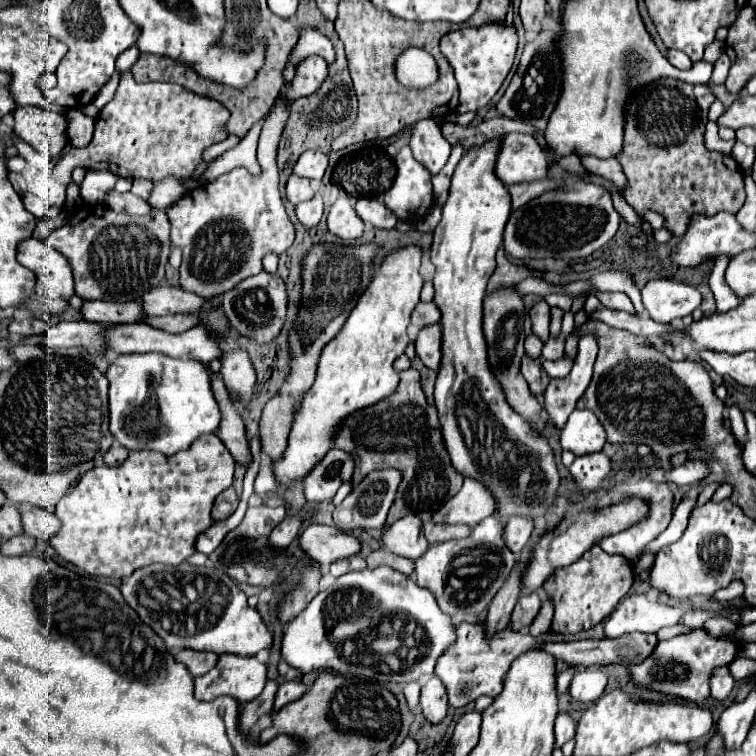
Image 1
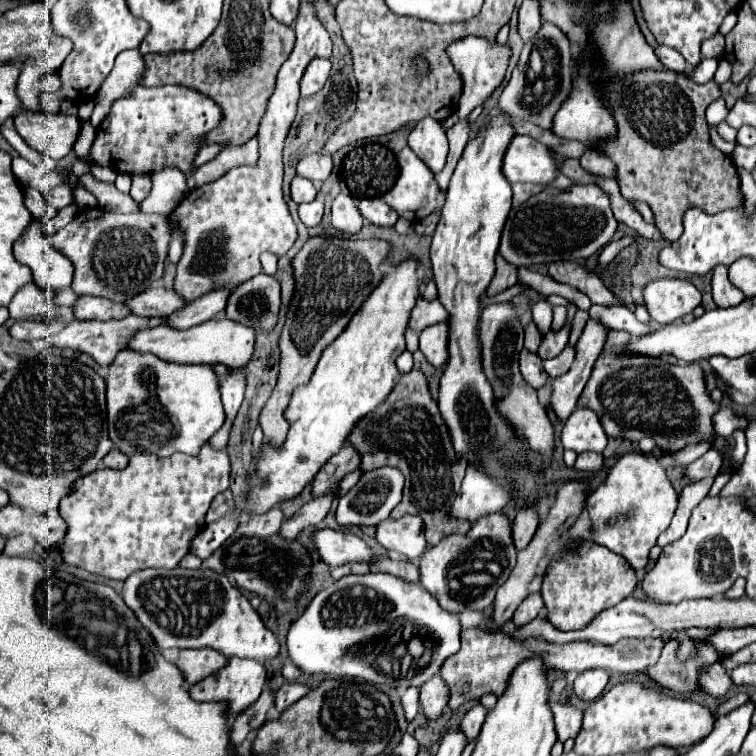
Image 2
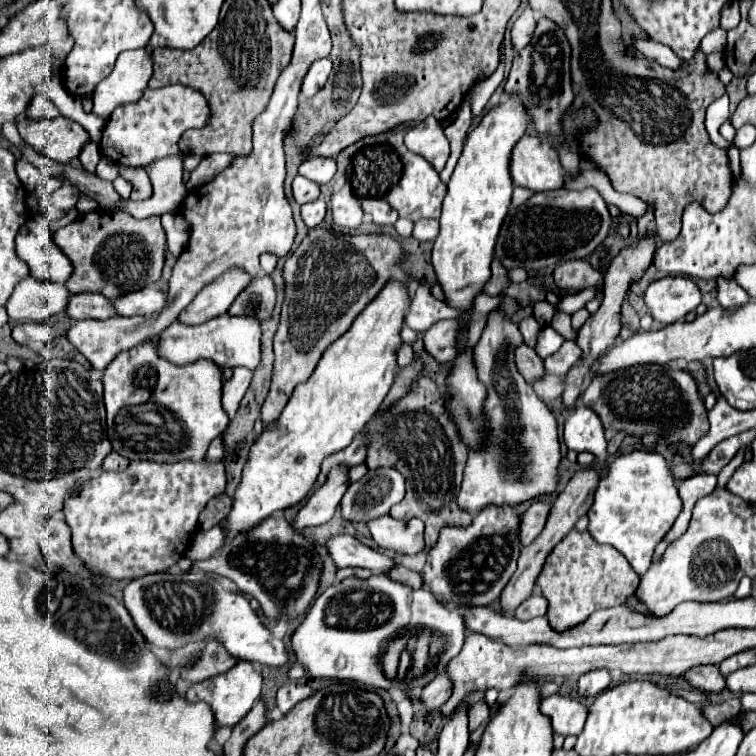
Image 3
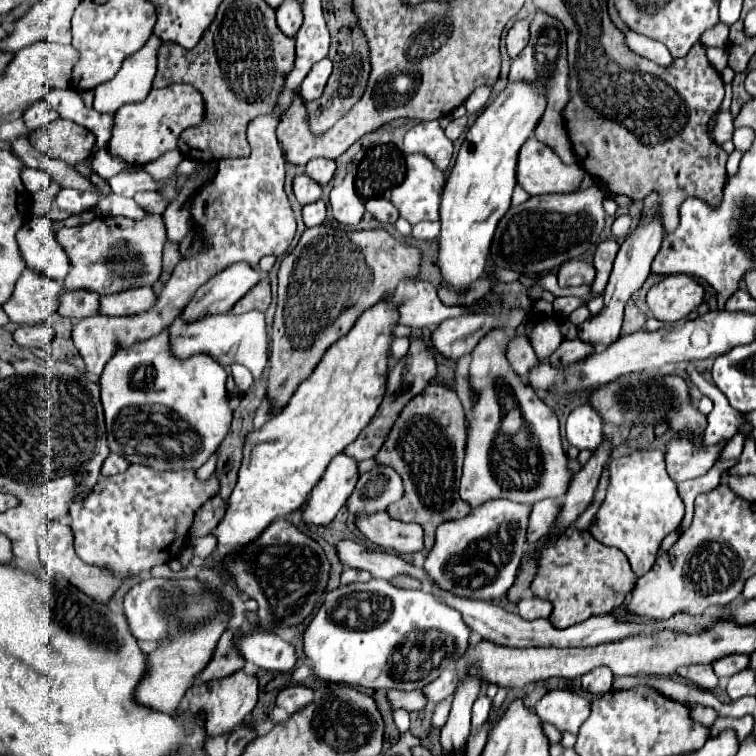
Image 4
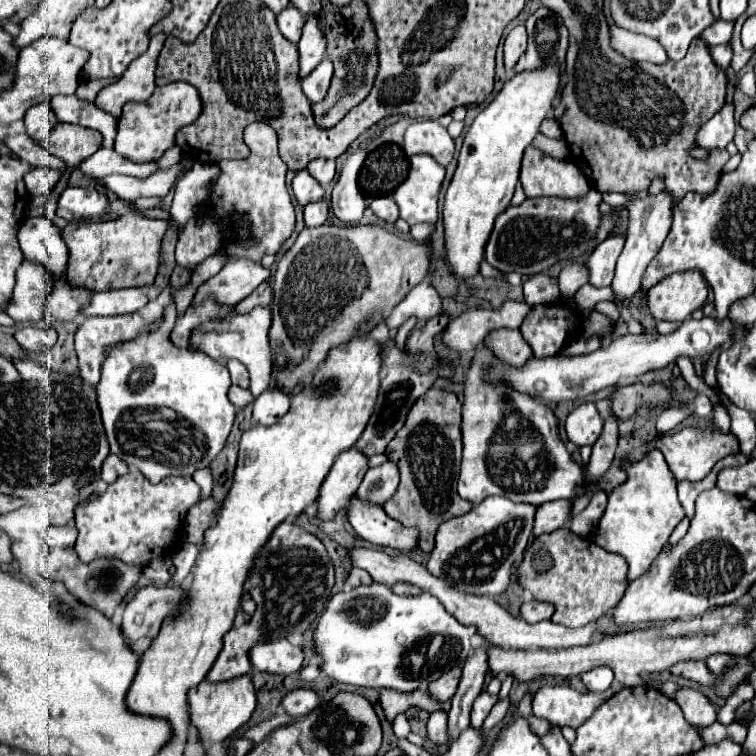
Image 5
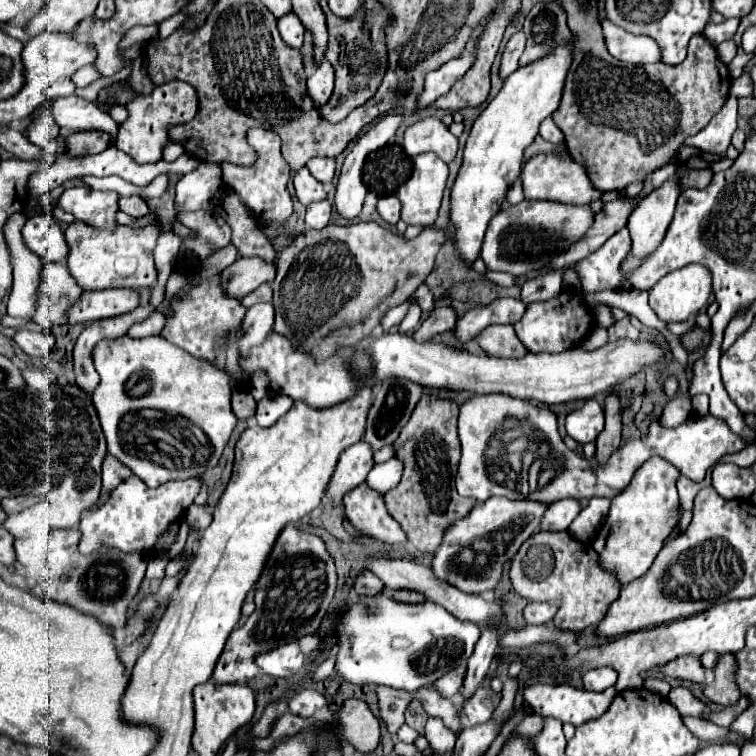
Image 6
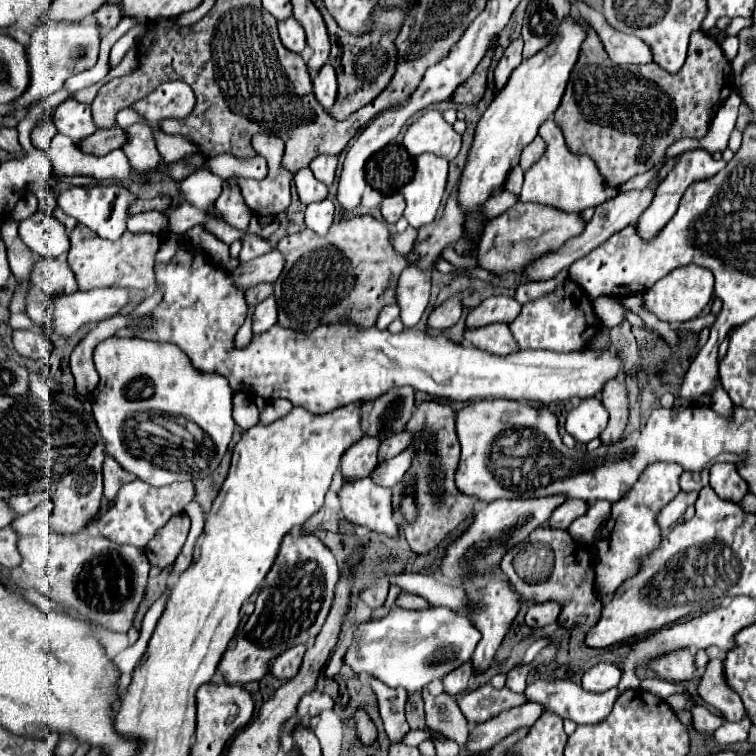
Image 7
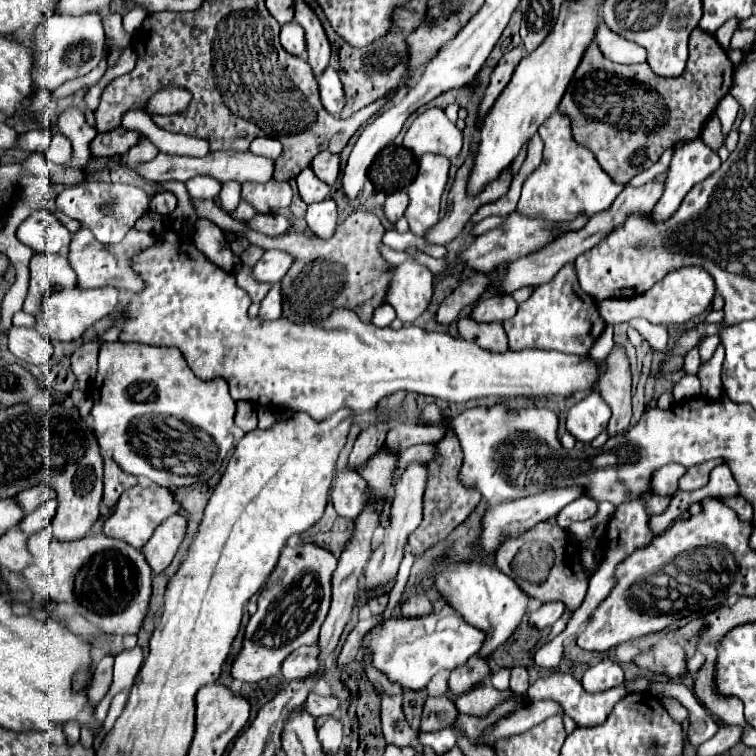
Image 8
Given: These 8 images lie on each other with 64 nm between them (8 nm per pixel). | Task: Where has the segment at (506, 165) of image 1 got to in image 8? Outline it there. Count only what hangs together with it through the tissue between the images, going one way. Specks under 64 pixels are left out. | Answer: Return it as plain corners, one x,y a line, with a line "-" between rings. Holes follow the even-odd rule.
554,112
539,127
538,133
544,142
544,160
524,182
522,196
516,208
518,214
526,218
544,218
556,222
572,220
580,214
596,216
608,210
624,186
612,182
612,178
596,162
594,154
574,142
568,116
562,112

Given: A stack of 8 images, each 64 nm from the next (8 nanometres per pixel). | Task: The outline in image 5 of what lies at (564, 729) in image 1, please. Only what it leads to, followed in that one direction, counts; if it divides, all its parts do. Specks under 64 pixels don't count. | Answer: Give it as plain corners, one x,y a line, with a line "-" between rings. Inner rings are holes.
542,686
532,694
534,716
548,720
556,726
578,728
584,724
608,698
614,690
606,692
578,692
570,686

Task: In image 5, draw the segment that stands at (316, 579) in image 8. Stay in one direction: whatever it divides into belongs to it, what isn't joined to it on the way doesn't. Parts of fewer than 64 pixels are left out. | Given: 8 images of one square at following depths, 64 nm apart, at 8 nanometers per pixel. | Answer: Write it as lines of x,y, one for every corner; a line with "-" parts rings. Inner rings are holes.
282,522
268,540
268,546
260,552
260,558
256,558
256,566
246,582
246,590
256,602
256,612
248,624
224,636
224,648
206,680
215,683
248,674
251,670
250,648
286,638
290,632
304,632
310,628
324,612
324,604
332,596
332,588
334,566
324,544
300,526

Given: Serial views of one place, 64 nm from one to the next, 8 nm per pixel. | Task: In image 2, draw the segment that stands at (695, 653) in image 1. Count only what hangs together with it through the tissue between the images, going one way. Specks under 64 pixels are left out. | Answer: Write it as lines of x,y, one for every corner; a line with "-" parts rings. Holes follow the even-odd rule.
668,642
662,650
660,662
656,666
648,668
648,674
662,686
666,686
674,692
686,694
686,692
698,688
696,676
700,674
700,668
704,664
712,664
716,660
720,660
720,658
716,658
716,654
712,654
712,650
702,650
700,658
692,658
692,662
686,662
686,666
680,666
680,662
676,662
676,642

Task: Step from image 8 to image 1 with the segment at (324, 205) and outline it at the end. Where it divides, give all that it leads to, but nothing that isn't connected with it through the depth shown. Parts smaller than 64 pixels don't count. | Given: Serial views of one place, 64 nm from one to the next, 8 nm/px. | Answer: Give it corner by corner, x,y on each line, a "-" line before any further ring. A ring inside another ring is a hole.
314,196
312,200
296,206
296,216
304,224
304,228
314,228
322,218
322,198

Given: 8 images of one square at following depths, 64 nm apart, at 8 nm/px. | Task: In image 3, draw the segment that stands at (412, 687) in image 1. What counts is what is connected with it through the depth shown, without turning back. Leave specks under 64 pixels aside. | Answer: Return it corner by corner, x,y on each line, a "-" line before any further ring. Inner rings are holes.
404,698
402,702
398,702
398,718
400,718
400,722
402,722
402,732
408,730
408,724
410,724
410,720
412,720
412,716
414,716
414,706
412,706
412,702
408,702
406,698

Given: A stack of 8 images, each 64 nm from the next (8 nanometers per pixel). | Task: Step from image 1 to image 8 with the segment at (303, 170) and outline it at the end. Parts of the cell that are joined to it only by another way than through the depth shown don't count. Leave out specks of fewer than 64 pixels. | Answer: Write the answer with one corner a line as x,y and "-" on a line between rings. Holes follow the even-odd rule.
320,152
314,160
312,160
312,170
316,172
316,176
334,186
338,174
340,174
340,156
338,154
330,154
330,152

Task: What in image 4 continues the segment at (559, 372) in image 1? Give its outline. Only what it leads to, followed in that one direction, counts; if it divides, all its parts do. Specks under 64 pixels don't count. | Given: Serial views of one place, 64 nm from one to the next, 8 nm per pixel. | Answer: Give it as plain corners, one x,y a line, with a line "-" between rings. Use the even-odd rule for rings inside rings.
574,338
574,340
564,340
560,344
560,348
550,356
550,362
554,366
568,366
572,362
578,362
580,358
586,358
588,354
594,352
594,346
592,344
586,344
582,342
580,338

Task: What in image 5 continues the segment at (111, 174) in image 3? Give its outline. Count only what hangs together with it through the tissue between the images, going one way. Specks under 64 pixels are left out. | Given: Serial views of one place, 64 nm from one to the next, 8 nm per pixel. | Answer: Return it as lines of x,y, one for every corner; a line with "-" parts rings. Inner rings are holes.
101,147
96,154
92,154
90,158
82,160
78,164
82,174
88,174
92,178
104,178
108,174
124,174
124,176
134,176
134,178
148,178
154,172
158,172
158,164
156,162
148,162
148,164
136,164
128,158
124,158
122,154
118,154
114,149

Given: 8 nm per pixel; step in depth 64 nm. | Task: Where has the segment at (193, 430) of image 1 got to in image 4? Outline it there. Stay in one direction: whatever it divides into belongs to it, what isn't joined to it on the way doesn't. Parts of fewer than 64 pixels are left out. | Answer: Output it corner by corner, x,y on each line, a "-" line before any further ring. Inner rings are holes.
164,328
164,330
162,330
162,332
160,332
160,334
156,334
156,336
150,336
150,338
146,338
146,340
142,340
142,342
136,342
136,344
132,344
132,346
128,346
128,348
122,348
122,350
118,350
118,352
116,352
116,354
114,354
114,356
112,356
112,358
110,358
110,360
108,360
108,364
106,364
106,366
104,366
104,372
102,372
102,376
100,376
100,382
98,382
98,384
100,384
100,400
102,400
102,408
104,408
104,418
106,418
106,432
108,432
108,442
110,442
110,452
114,452
114,454
120,454
120,456
122,456
122,458
126,458
126,460
128,460
128,462
130,462
130,464
142,464
142,466
148,466
148,468
152,468
152,470
156,470
156,472
174,472
174,470
176,470
176,472
178,472
178,470
196,470
196,468
200,468
200,466
202,466
202,464
204,464
204,462
206,462
206,460
208,460
208,458
210,458
210,456
212,456
212,454
214,454
214,452
216,452
216,450
218,450
218,448
220,448
220,444
222,444
222,440
224,440
224,436
226,436
226,434
228,434
228,430
230,430
230,422
232,422
232,408
230,408
230,404
228,404
228,396
226,396
226,380
228,380
228,372
226,372
226,368
222,368
222,366
220,366
220,364
218,364
218,362
216,362
216,360
214,360
214,358
210,358
210,356
208,356
208,354
194,354
194,356
192,356
192,358
178,358
178,356
174,356
174,354
172,354
172,350
170,350
170,330
168,330
168,328
-
158,406
166,406
166,408
168,408
168,410
170,410
170,414
164,414
164,412
162,412
162,410
160,410
160,408
158,408
-
156,410
160,410
160,412
156,412

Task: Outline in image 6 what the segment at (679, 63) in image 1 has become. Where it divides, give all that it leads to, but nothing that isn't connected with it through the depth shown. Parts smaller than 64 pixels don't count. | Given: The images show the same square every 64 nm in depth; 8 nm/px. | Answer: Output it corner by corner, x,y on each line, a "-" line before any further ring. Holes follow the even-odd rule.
600,18
602,34
608,46
608,52
622,62
630,64
646,64
646,62
660,62
660,52
652,38
634,36
622,28
616,28
606,18

